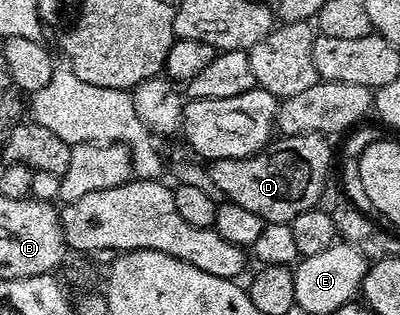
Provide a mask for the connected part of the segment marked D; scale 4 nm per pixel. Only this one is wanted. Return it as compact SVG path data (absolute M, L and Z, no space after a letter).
M323 134L280 136L250 158L213 158L207 168L227 201L254 212L265 223L291 224L294 216L317 205L323 186L333 173L332 146L328 142L331 141Z

